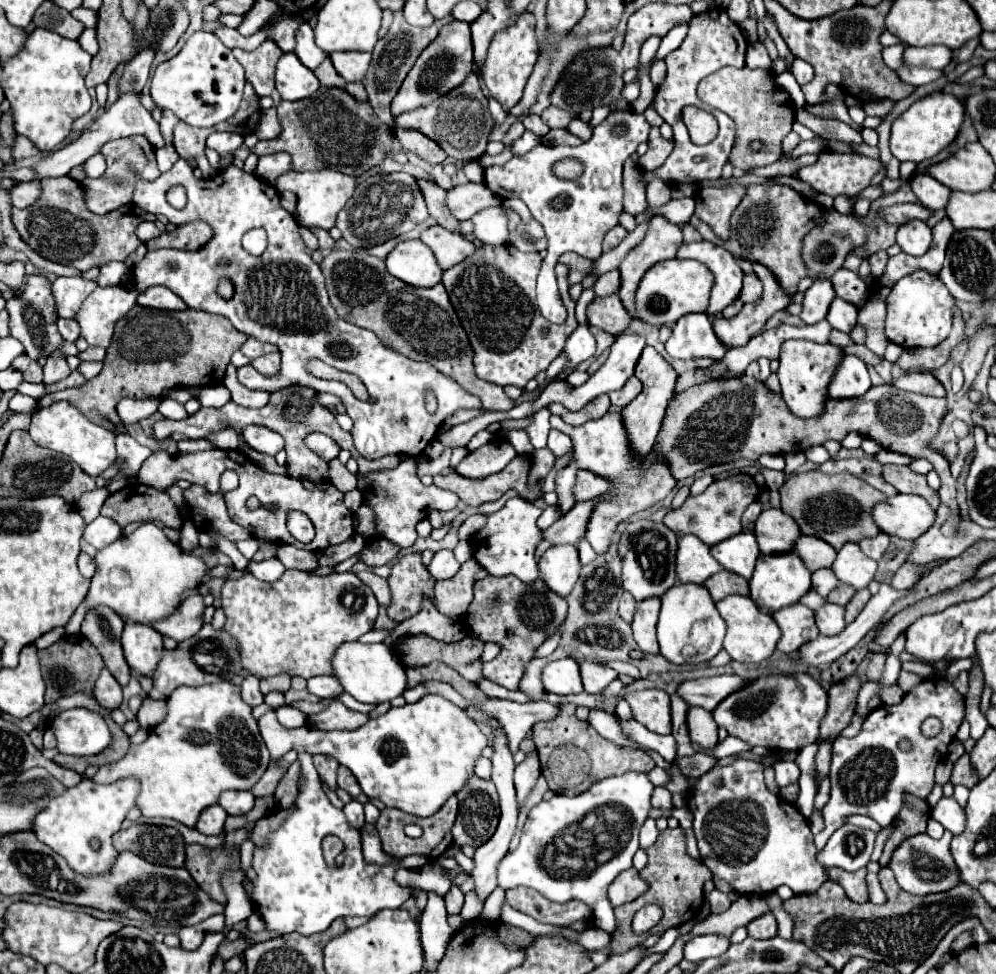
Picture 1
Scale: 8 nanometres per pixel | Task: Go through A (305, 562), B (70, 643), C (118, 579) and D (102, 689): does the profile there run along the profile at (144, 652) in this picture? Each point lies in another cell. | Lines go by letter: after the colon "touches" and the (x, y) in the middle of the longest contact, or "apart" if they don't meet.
A: apart
B: apart
C: touches (140, 623)
D: apart

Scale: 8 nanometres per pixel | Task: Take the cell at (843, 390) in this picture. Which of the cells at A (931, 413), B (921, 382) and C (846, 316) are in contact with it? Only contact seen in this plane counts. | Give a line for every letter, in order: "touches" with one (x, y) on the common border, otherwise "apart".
A: touches (851, 398)
B: apart
C: apart

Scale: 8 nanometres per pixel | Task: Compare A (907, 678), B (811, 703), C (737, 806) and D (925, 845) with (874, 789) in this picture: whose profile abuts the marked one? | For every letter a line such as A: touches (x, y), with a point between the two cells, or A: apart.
A: touches (914, 686)
B: apart
C: touches (815, 843)
D: apart

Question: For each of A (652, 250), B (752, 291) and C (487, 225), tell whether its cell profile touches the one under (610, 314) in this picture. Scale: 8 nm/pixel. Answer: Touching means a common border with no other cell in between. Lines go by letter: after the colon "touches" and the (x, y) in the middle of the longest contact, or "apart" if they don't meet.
A: touches (624, 306)
B: apart
C: apart

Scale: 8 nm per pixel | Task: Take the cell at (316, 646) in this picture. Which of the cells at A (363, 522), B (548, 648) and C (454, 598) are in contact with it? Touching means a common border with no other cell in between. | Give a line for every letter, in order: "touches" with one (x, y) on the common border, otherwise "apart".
A: apart
B: apart
C: apart

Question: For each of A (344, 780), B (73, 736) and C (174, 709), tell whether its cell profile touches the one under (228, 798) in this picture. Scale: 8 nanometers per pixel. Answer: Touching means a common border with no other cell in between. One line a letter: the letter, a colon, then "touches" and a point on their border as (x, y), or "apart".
A: apart
B: apart
C: touches (231, 789)

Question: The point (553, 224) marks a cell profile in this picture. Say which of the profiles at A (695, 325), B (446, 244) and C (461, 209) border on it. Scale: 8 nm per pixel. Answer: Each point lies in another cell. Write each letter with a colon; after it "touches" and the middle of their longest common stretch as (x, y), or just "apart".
A: apart
B: apart
C: touches (491, 191)

